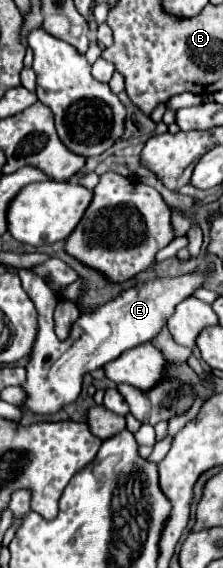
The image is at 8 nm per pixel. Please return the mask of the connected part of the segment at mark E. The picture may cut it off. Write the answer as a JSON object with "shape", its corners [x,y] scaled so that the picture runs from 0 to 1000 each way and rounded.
{"shape":[[[90,472],[81,486],[99,493],[108,514],[135,521],[135,528],[170,546],[170,592],[117,637],[126,665],[99,676],[99,687],[117,690],[117,704],[99,708],[90,718],[108,729],[117,725],[251,729],[287,715],[323,711],[368,687],[377,658],[475,644],[484,637],[520,634],[547,620],[655,606],[691,592],[709,592],[753,556],[780,553],[780,542],[816,528],[852,525],[924,496],[924,486],[888,479],[780,486],[780,489],[726,486],[726,489],[619,493],[592,507],[556,511],[466,539],[439,539],[395,553],[359,553],[350,563],[323,570],[305,595],[260,599],[242,588],[242,563],[233,563],[233,539],[251,539],[251,528],[224,507],[206,504],[206,496],[188,496],[117,472]]]}

